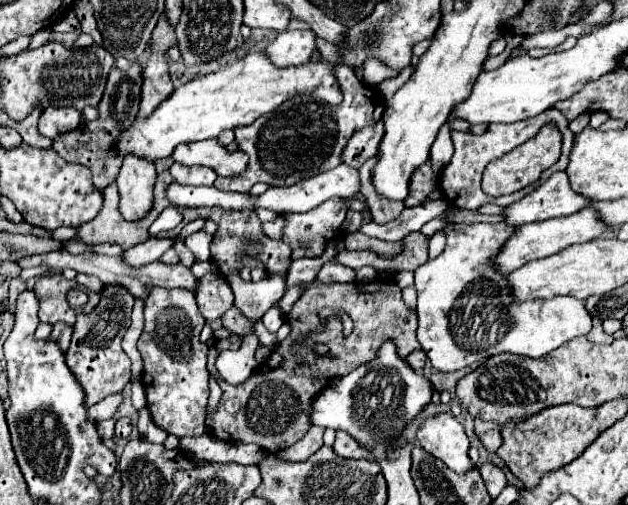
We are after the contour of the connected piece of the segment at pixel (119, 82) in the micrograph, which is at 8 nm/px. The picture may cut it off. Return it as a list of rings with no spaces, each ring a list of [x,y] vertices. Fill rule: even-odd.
[[[132,62],[128,70],[120,70],[120,68],[112,66],[112,70],[108,74],[104,96],[98,104],[100,118],[96,122],[86,122],[84,126],[78,126],[76,130],[62,134],[60,138],[54,140],[52,148],[64,160],[68,160],[72,164],[84,164],[86,168],[90,168],[94,186],[98,190],[104,190],[108,184],[112,184],[122,166],[120,154],[112,154],[112,142],[116,142],[116,138],[120,138],[120,134],[128,128],[128,124],[132,124],[136,120],[136,114],[140,108],[140,82],[142,82],[140,62]]]

